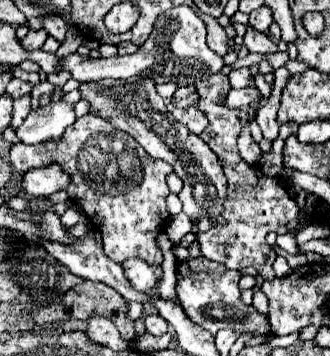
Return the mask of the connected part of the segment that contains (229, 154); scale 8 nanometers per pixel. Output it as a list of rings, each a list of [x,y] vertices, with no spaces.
[[[214,74],[198,82],[196,92],[198,92],[198,110],[202,110],[208,118],[208,126],[200,134],[200,138],[216,152],[228,178],[228,198],[224,206],[224,218],[228,220],[228,224],[212,226],[208,232],[200,232],[198,234],[200,252],[204,258],[222,262],[234,270],[252,266],[264,280],[274,280],[276,276],[272,264],[276,260],[276,252],[266,244],[266,234],[298,218],[300,208],[282,178],[270,178],[256,164],[248,164],[246,160],[242,160],[238,152],[238,136],[242,128],[248,124],[250,116],[248,110],[226,108],[226,104],[222,104],[222,96],[230,92],[228,76]]]

